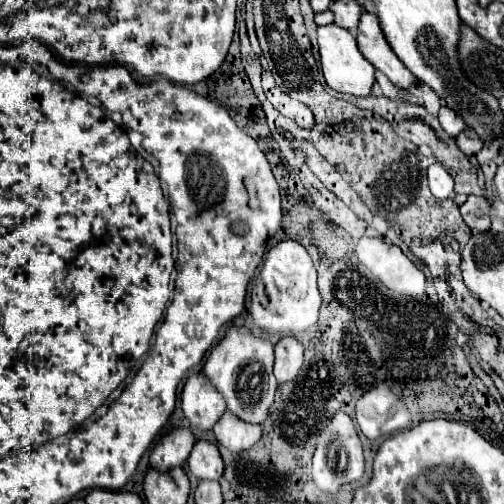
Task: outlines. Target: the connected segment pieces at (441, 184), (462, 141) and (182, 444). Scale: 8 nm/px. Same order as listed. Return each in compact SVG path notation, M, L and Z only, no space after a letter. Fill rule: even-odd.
M438 162L428 168L428 184L430 184L430 192L438 200L452 198L452 194L454 194L454 180L446 172L446 168L442 164L438 164Z
M462 130L458 136L456 136L456 144L458 144L458 148L466 154L466 156L472 156L472 154L476 154L476 152L480 152L480 148L482 148L482 142L480 142L480 138L472 132L472 130Z
M174 430L162 436L150 454L150 466L158 472L170 472L172 468L182 466L188 460L194 442L190 430Z

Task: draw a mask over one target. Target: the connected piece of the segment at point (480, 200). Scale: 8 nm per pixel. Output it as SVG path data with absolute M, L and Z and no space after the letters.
M468 196L468 200L460 206L460 214L472 232L490 230L490 202L484 196Z

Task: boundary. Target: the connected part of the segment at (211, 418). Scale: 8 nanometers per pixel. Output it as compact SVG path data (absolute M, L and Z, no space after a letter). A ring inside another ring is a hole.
M200 372L190 376L182 390L182 410L194 428L200 432L212 430L212 426L226 412L226 402L220 392L208 382L208 378Z

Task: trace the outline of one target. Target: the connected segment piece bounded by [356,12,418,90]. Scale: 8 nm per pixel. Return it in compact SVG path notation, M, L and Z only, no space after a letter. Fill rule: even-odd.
M362 14L360 16L360 24L358 24L358 32L356 32L356 40L358 40L358 50L362 52L362 56L380 72L384 72L390 82L398 88L412 88L418 80L412 76L412 72L396 58L396 54L392 54L392 48L388 46L378 18L374 14Z

